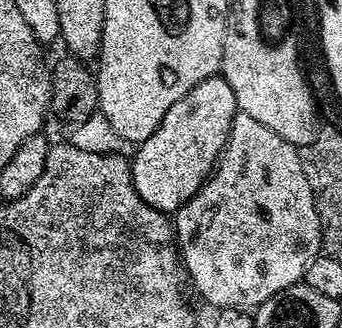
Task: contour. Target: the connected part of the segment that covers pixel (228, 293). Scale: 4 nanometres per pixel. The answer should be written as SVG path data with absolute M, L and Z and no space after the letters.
M239 111L234 115L234 121L230 127L230 137L226 140L226 147L223 148L214 171L206 179L206 184L200 186L198 193L183 208L173 213L172 223L176 243L182 258L182 267L186 269L189 283L211 304L211 309L214 310L219 308L257 310L265 300L280 294L280 290L299 283L306 275L306 267L314 260L315 256L323 251L322 223L317 216L316 206L314 205L313 188L306 176L303 153L295 148L293 144L284 142L284 138L280 138L280 134L268 130L268 126L264 126L264 122L256 122L256 118L252 118L252 114L244 114Z

